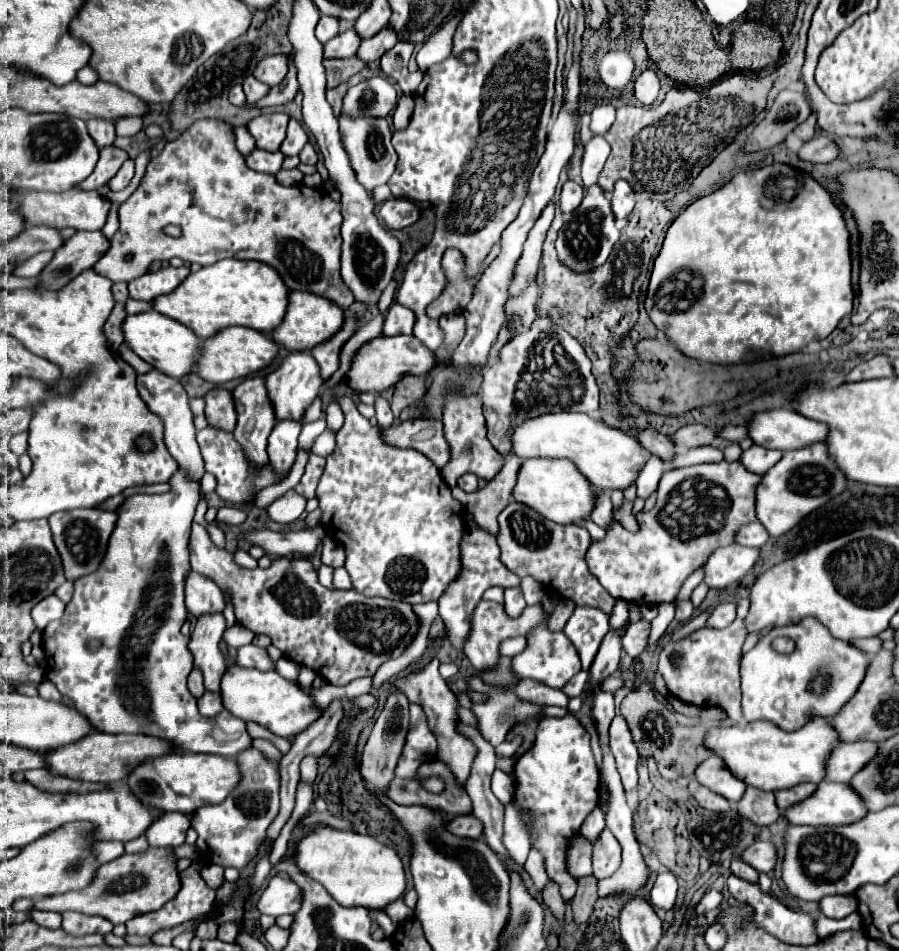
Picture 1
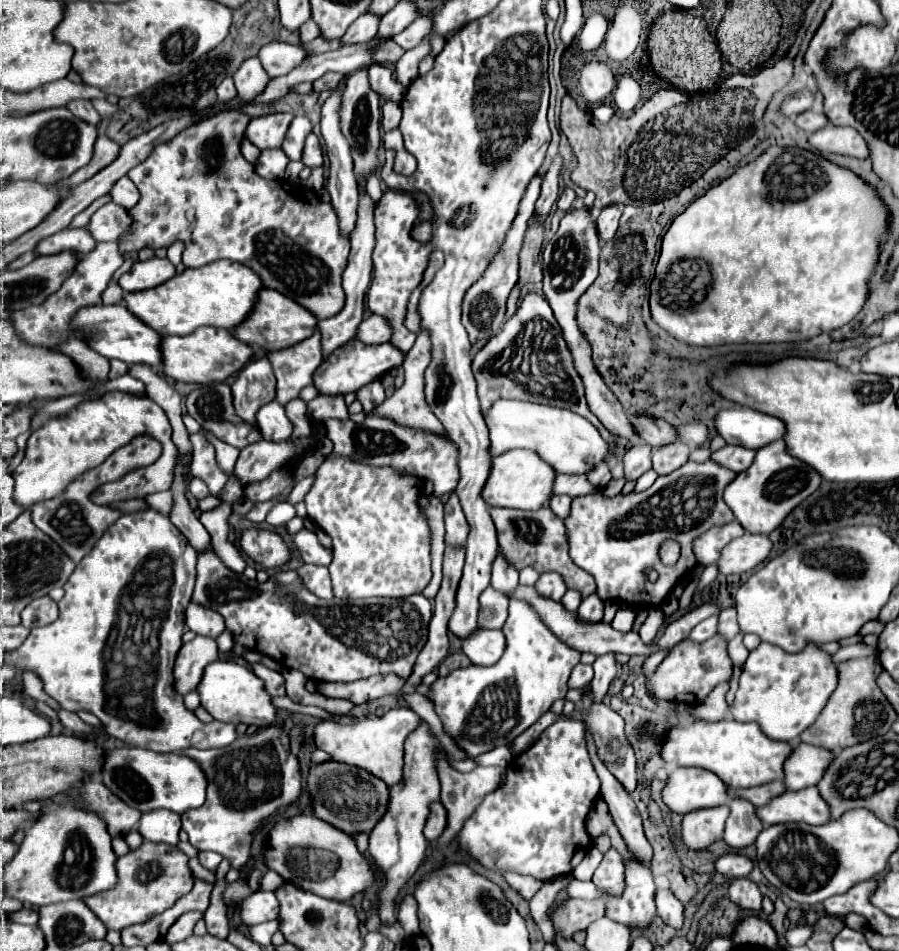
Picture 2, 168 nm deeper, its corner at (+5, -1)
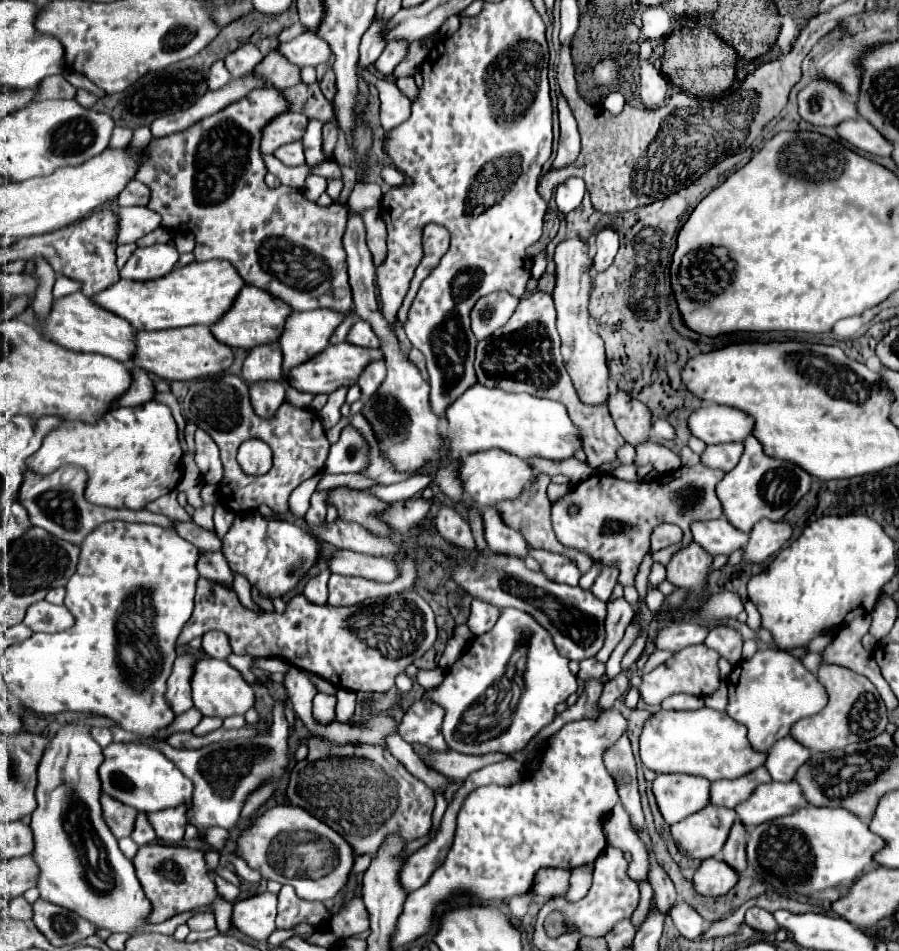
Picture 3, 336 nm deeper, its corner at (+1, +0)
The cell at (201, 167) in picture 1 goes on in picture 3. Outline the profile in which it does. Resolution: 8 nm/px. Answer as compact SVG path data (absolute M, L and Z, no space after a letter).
M254 90L248 98L234 102L184 132L154 138L144 152L136 180L150 188L148 208L162 216L164 228L180 228L196 236L194 256L198 262L212 258L228 260L246 284L268 290L298 312L318 310L320 306L334 312L348 312L352 308L352 294L346 274L346 252L342 248L342 234L348 218L346 206L334 202L324 208L310 202L296 188L268 188L264 182L266 168L260 158L260 132L268 120L282 112L286 112L286 102L278 90Z

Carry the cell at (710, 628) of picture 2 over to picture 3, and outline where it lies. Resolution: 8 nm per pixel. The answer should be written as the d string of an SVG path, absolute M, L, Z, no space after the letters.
M686 622L686 624L668 624L664 626L656 636L656 648L678 652L690 644L702 644L708 636L708 630L704 626Z

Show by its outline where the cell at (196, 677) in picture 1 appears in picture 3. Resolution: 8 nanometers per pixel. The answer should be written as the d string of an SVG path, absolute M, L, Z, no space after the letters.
M190 708L186 710L184 714L180 714L174 722L174 732L180 732L180 730L192 730L198 722L202 720L202 714L198 708Z

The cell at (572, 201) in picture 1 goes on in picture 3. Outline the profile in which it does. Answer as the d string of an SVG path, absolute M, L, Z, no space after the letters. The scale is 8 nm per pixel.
M568 178L554 192L554 200L558 204L558 210L562 214L568 214L574 208L578 208L580 202L582 202L584 192L586 192L586 188L584 188L584 180L582 178Z

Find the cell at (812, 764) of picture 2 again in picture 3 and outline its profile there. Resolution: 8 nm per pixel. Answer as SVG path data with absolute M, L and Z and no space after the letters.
M786 736L770 748L766 768L774 782L792 782L794 774L798 772L798 766L802 766L802 762L810 758L810 754L812 752L806 746L796 742L792 736Z

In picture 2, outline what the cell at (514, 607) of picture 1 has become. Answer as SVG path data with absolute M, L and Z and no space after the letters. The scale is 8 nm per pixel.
M498 551L492 565L492 587L500 593L506 593L512 591L516 585L518 585L518 569L512 563L508 563Z

